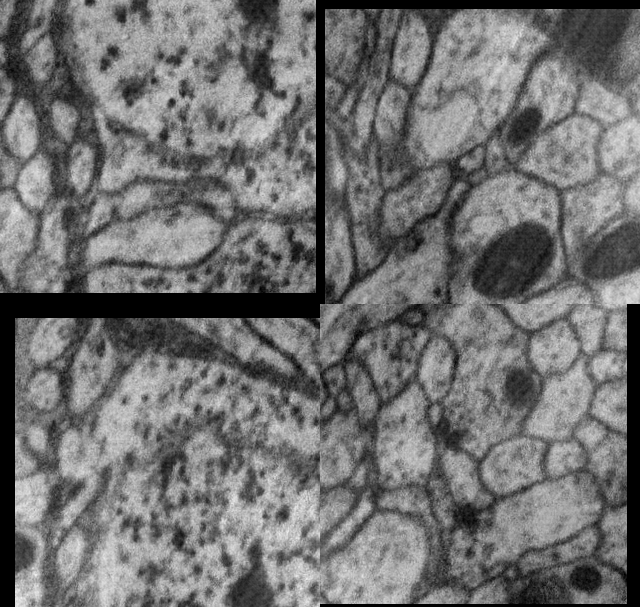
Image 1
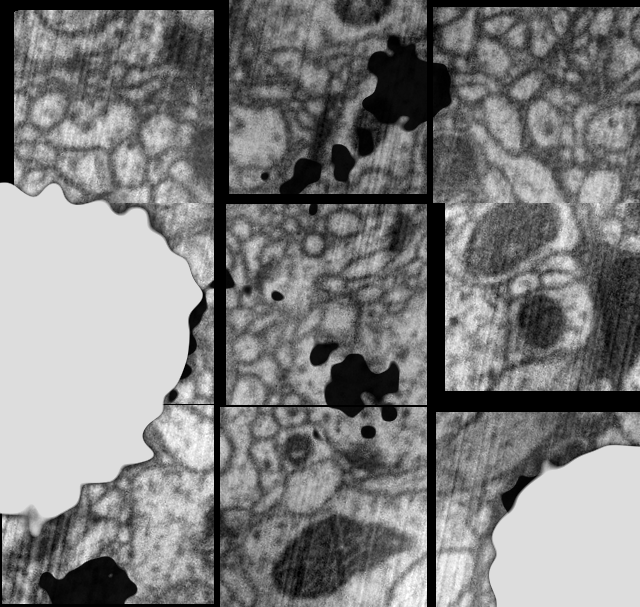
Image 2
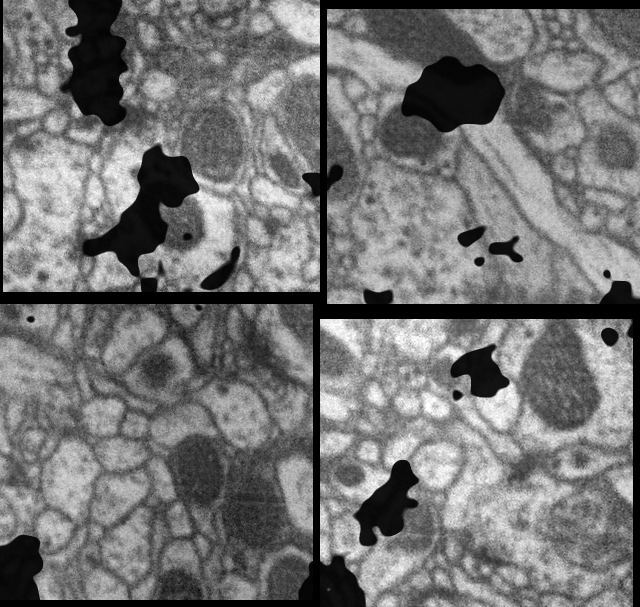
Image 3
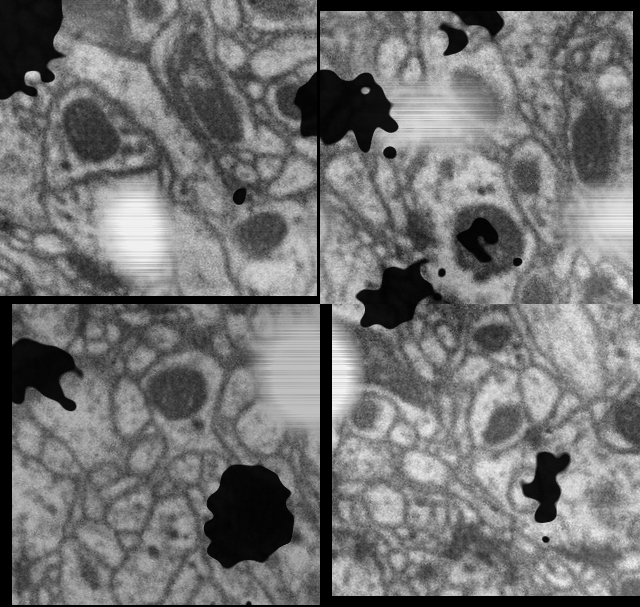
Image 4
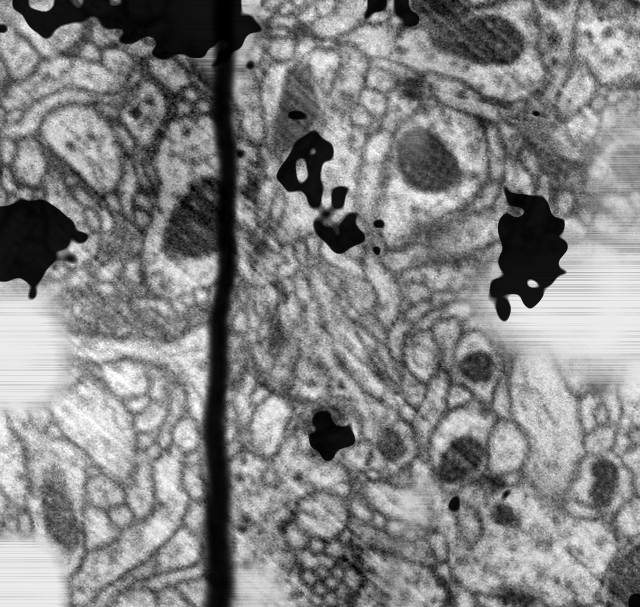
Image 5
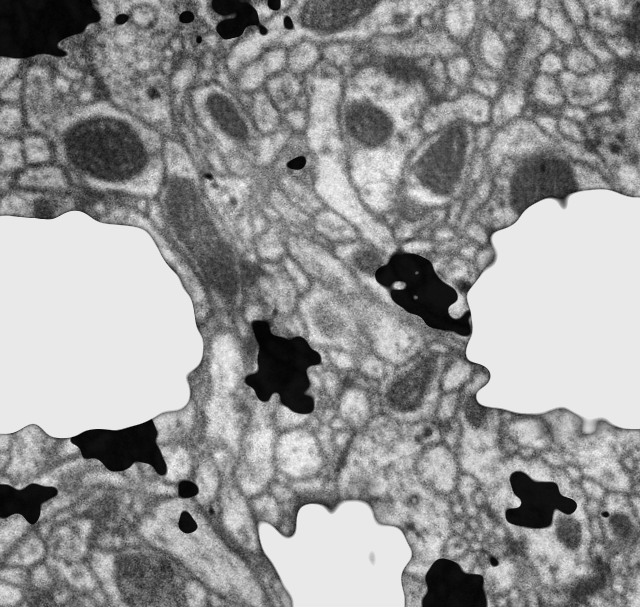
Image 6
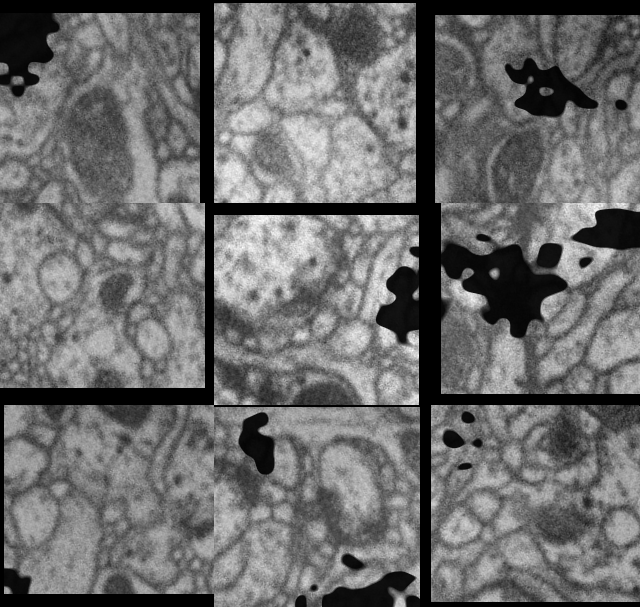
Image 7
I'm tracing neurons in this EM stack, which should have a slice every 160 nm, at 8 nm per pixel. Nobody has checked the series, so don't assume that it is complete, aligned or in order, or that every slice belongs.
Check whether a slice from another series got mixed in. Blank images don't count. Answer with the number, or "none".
1

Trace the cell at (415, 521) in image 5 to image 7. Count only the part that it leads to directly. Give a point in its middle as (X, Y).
(151, 338)

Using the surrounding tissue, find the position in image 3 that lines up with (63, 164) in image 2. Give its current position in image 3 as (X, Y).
(102, 522)

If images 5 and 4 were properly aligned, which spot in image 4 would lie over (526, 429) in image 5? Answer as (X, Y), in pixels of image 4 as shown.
(566, 382)

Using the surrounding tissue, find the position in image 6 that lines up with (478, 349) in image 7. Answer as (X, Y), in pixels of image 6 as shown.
(174, 552)

